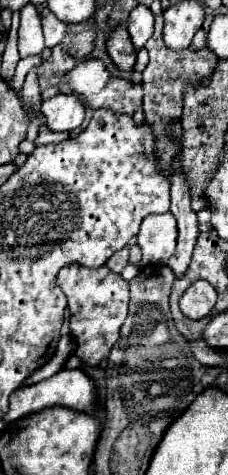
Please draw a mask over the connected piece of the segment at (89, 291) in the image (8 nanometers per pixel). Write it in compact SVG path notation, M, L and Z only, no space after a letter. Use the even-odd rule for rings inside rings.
M70 263L66 267L60 269L58 273L58 287L64 291L64 295L68 297L68 309L70 309L70 333L76 339L76 355L82 357L88 365L98 365L102 359L108 359L110 349L114 347L114 343L118 341L120 335L120 327L126 321L128 315L128 283L122 279L122 275L112 273L106 267L98 267L98 269L88 269L84 265L78 263Z

